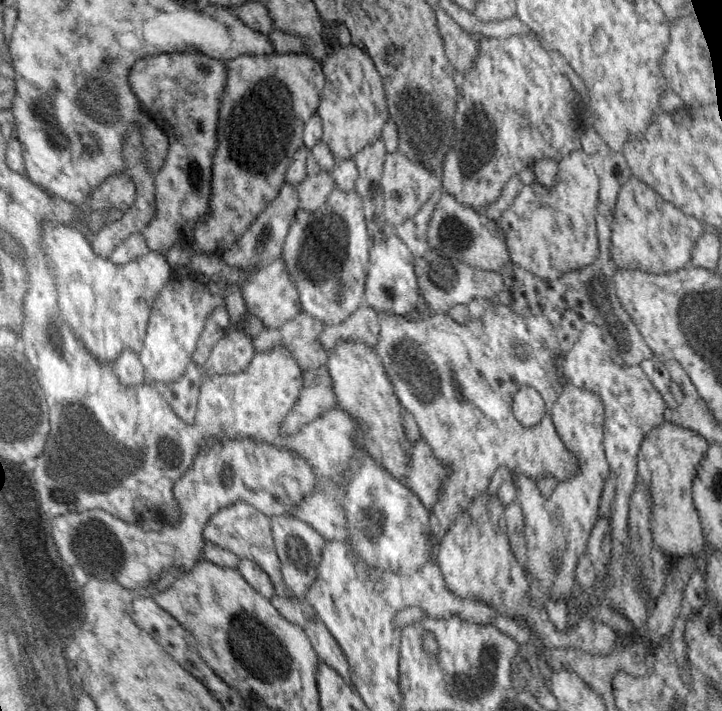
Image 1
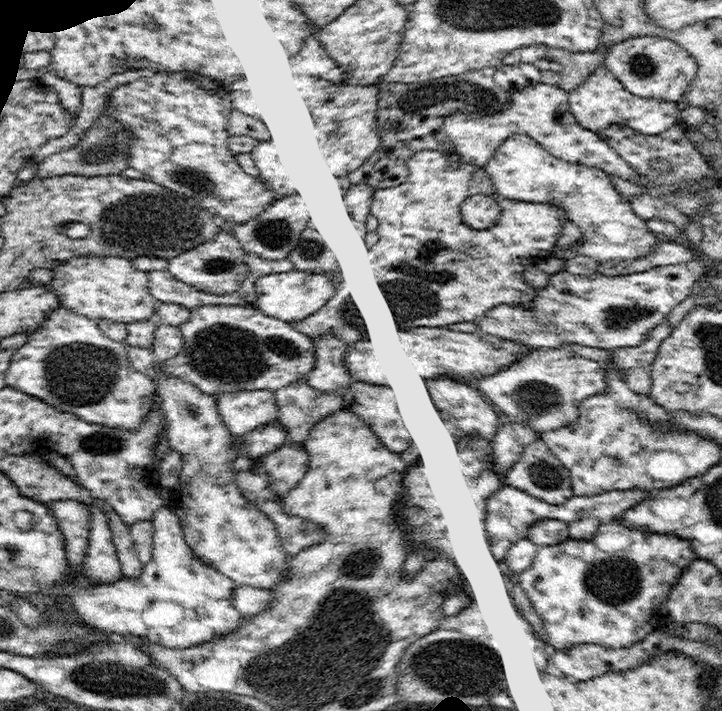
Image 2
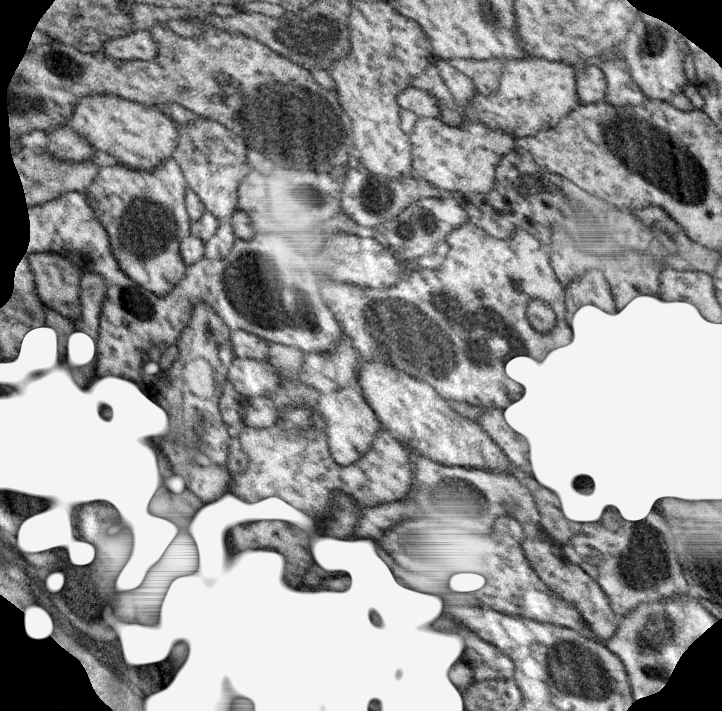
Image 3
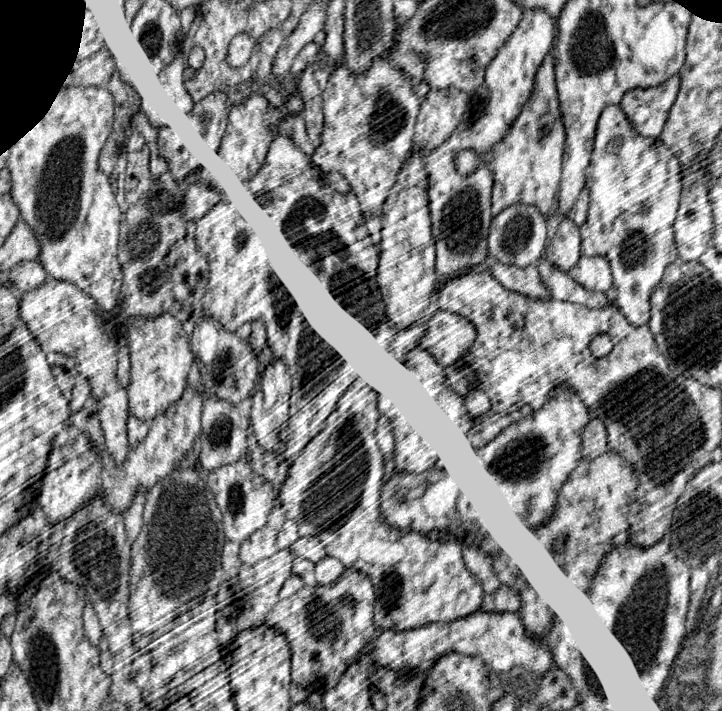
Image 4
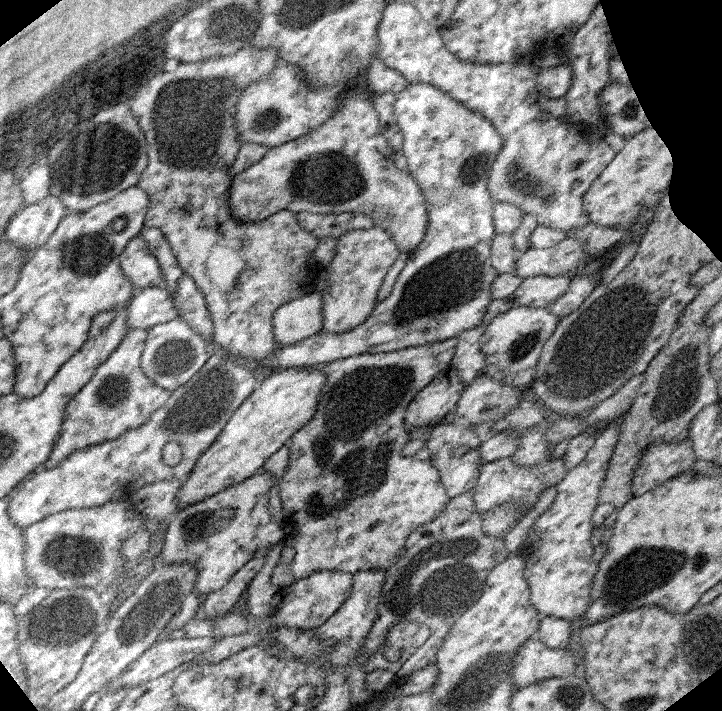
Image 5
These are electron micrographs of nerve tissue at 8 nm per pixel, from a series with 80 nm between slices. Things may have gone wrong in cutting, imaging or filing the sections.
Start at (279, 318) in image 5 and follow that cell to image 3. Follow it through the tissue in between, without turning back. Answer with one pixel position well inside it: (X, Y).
(351, 424)

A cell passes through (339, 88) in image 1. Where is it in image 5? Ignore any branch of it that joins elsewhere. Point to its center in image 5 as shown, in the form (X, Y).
(566, 256)

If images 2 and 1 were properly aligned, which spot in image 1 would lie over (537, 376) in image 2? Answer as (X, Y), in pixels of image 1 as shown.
(392, 514)

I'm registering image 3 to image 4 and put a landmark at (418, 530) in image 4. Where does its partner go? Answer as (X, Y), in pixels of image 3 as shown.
(179, 348)

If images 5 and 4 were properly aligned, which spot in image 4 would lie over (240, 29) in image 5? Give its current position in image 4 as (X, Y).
(688, 529)

